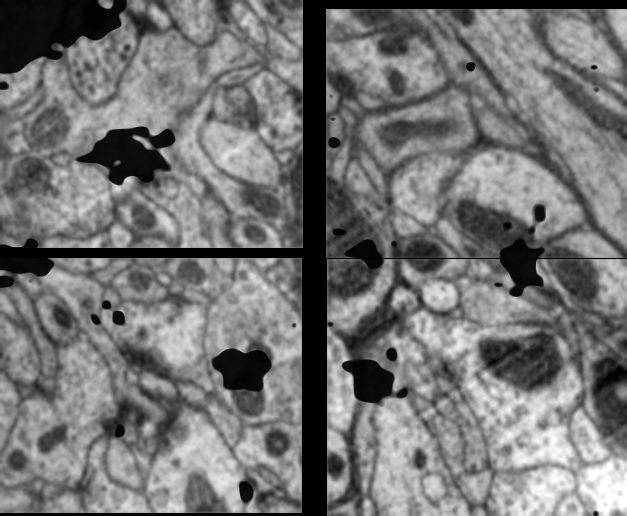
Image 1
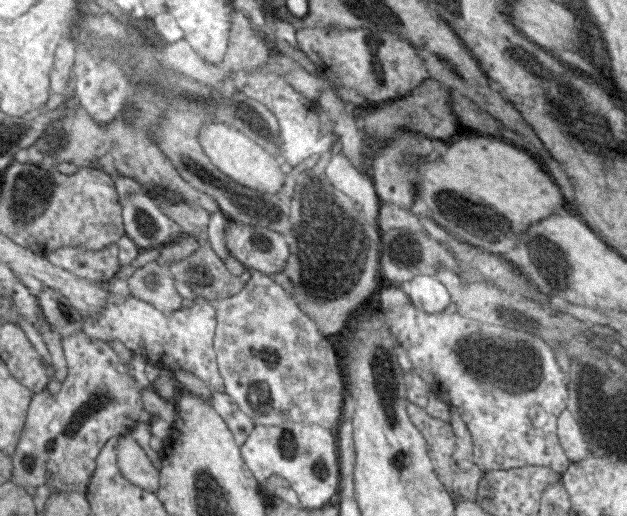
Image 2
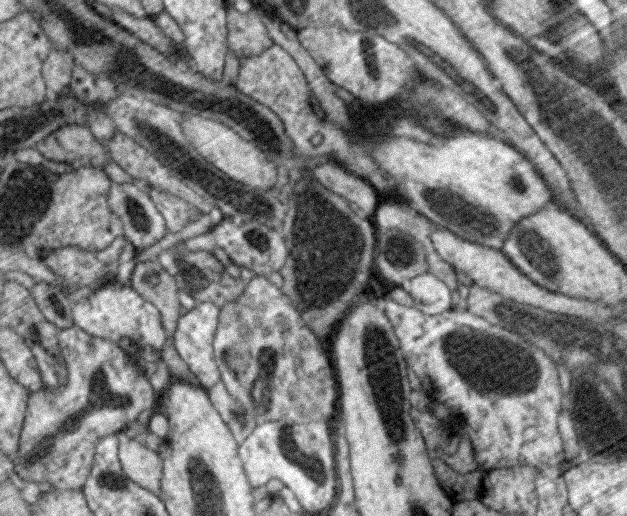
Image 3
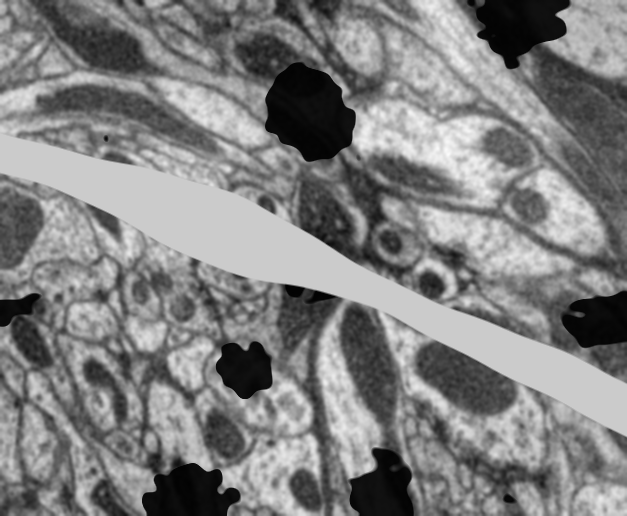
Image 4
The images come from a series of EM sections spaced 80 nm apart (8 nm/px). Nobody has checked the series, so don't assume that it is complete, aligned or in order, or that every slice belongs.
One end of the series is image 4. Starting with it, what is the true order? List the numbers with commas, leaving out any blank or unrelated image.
4, 3, 2, 1

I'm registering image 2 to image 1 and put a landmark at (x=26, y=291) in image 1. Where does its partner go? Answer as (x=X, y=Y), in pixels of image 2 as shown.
(x=38, y=294)

